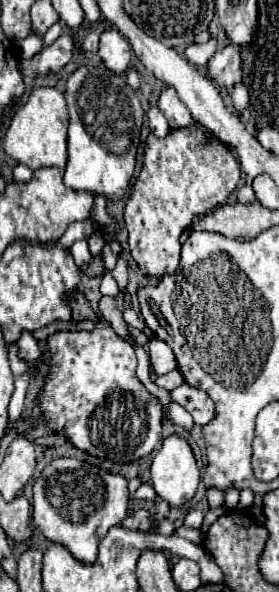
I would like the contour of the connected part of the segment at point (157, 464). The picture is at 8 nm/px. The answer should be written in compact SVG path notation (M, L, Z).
M171 435L151 463L151 483L171 507L183 507L197 491L201 473L185 439Z

